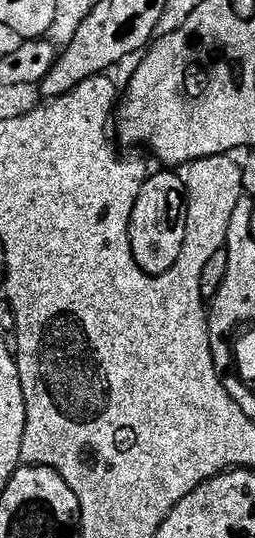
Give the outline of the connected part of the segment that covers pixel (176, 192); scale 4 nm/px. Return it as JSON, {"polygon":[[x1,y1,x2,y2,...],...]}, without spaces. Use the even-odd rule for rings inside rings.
{"polygon":[[152,172,131,208,129,239,137,267,154,277,172,269,183,250,186,226,187,191,184,178,175,173]]}

